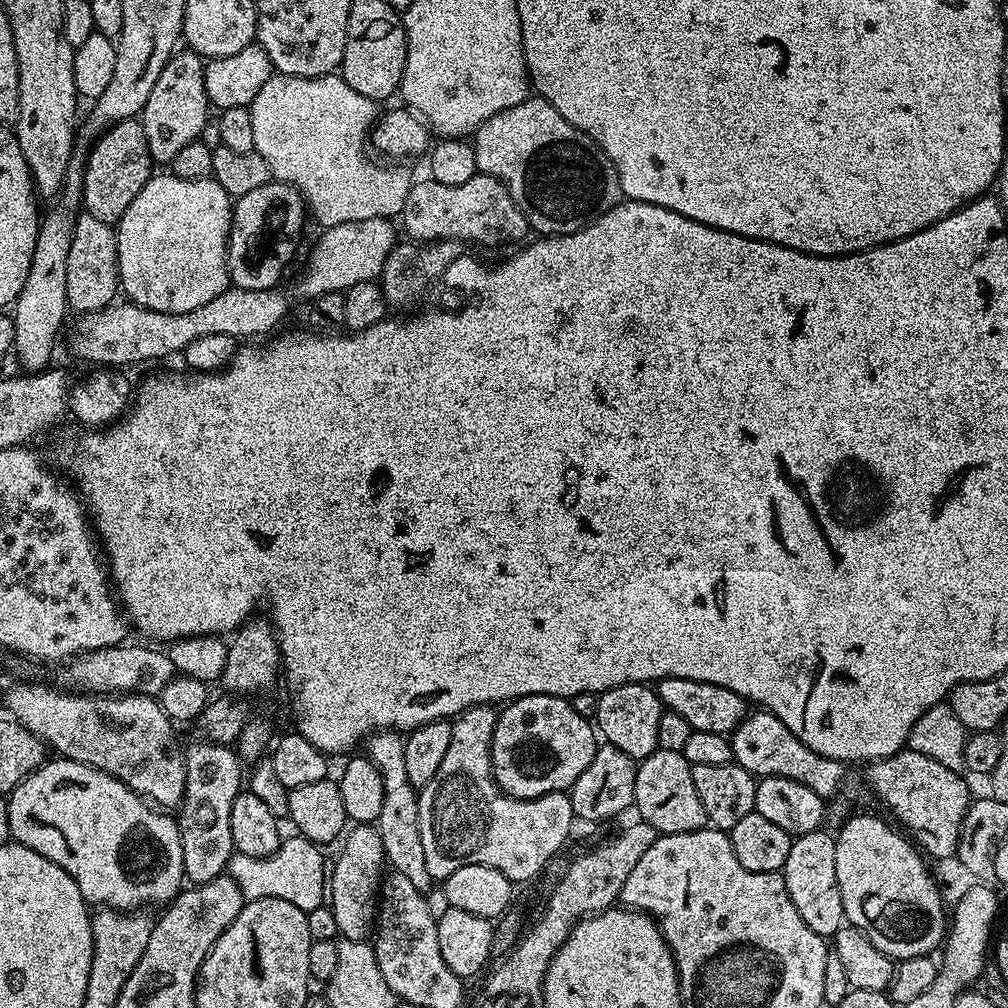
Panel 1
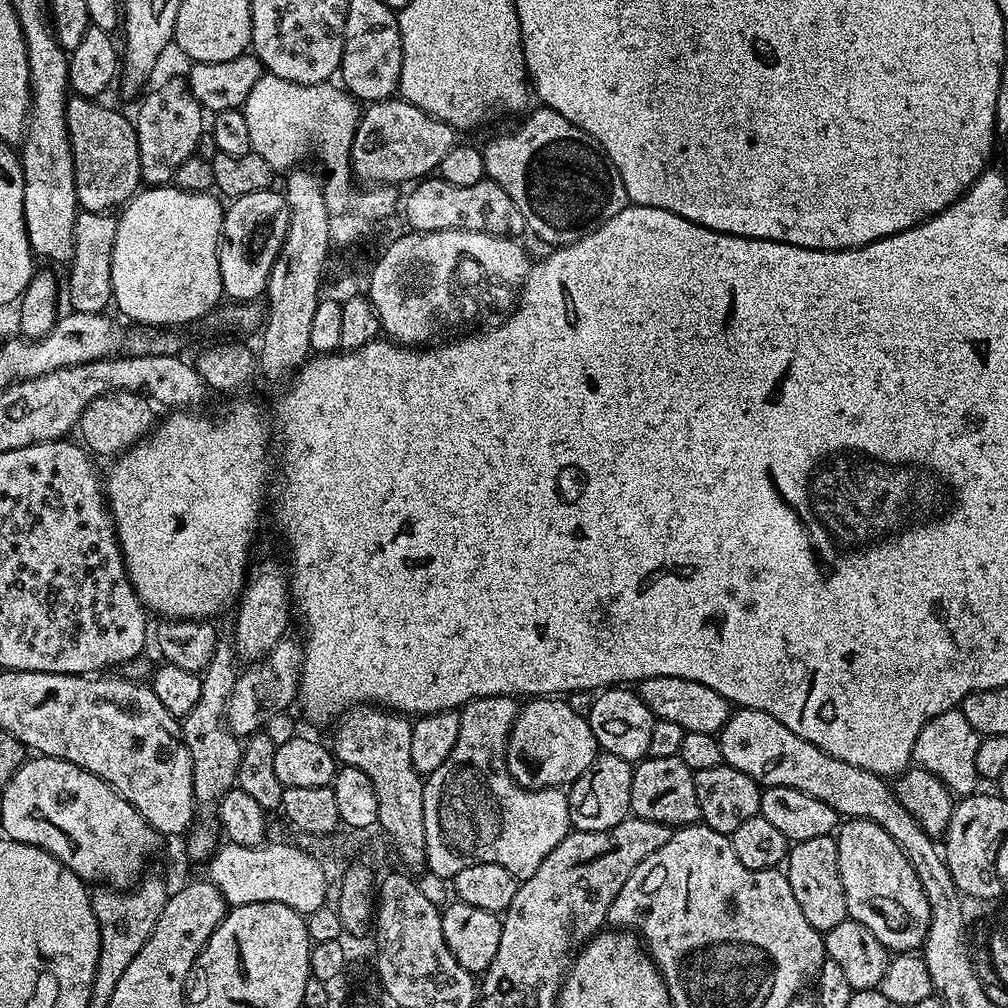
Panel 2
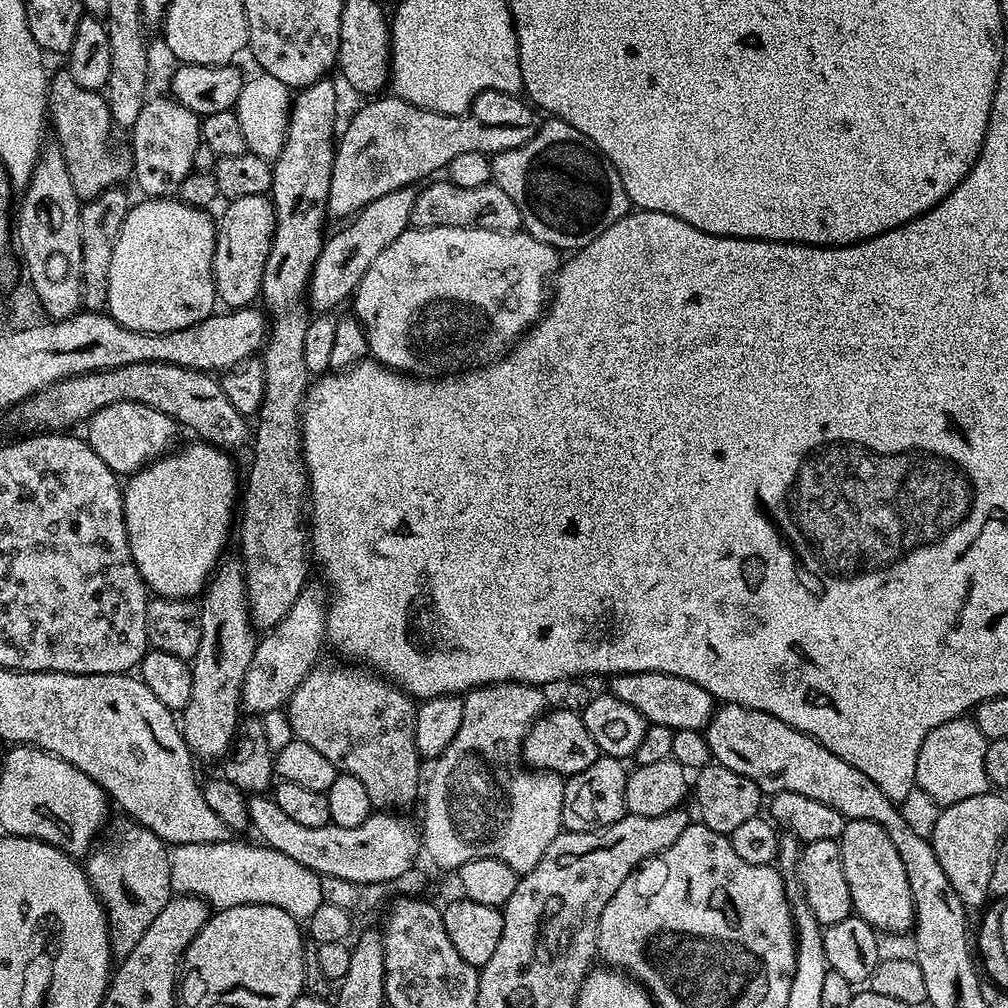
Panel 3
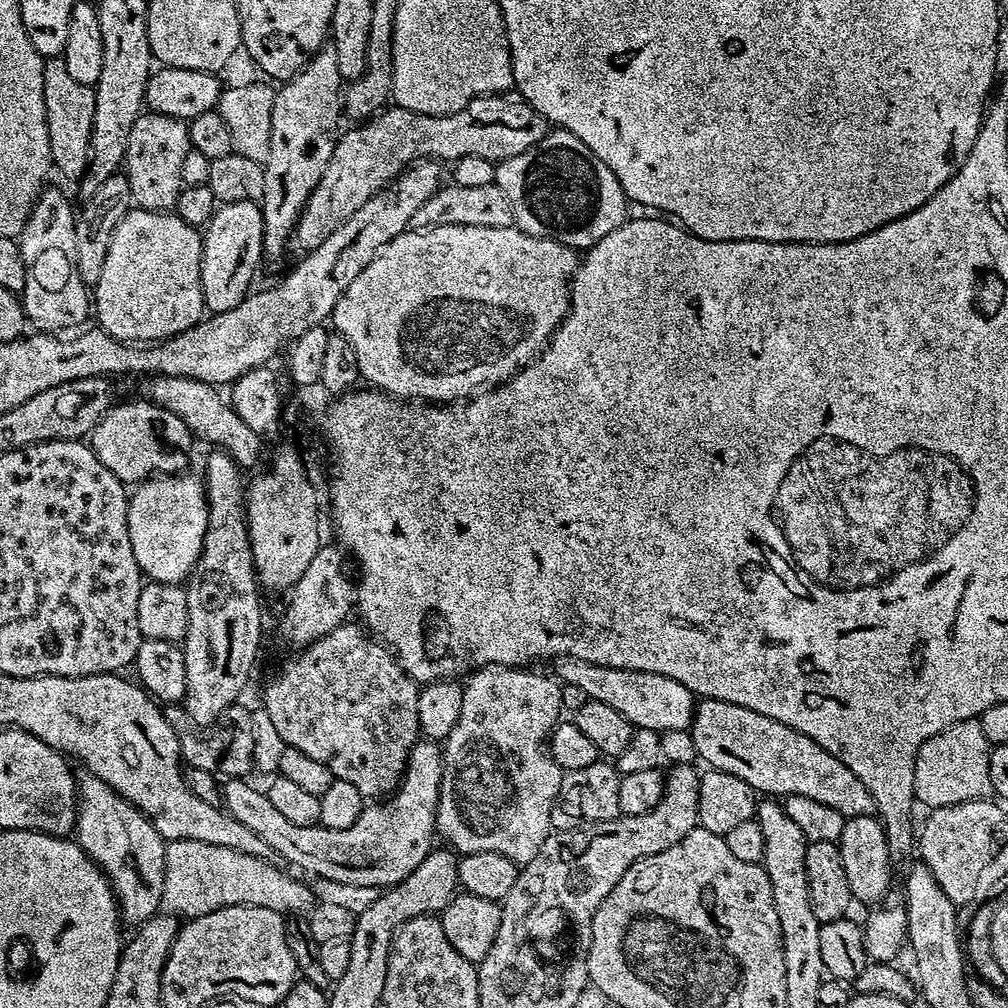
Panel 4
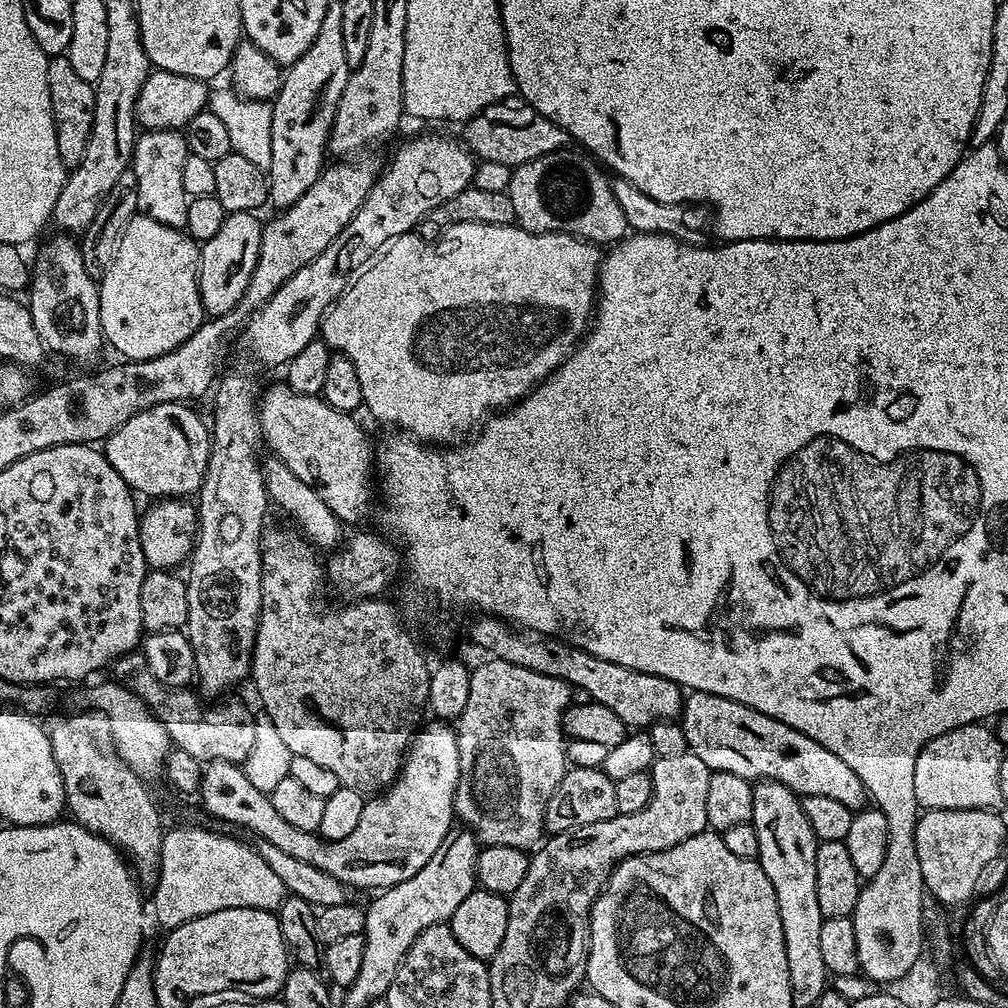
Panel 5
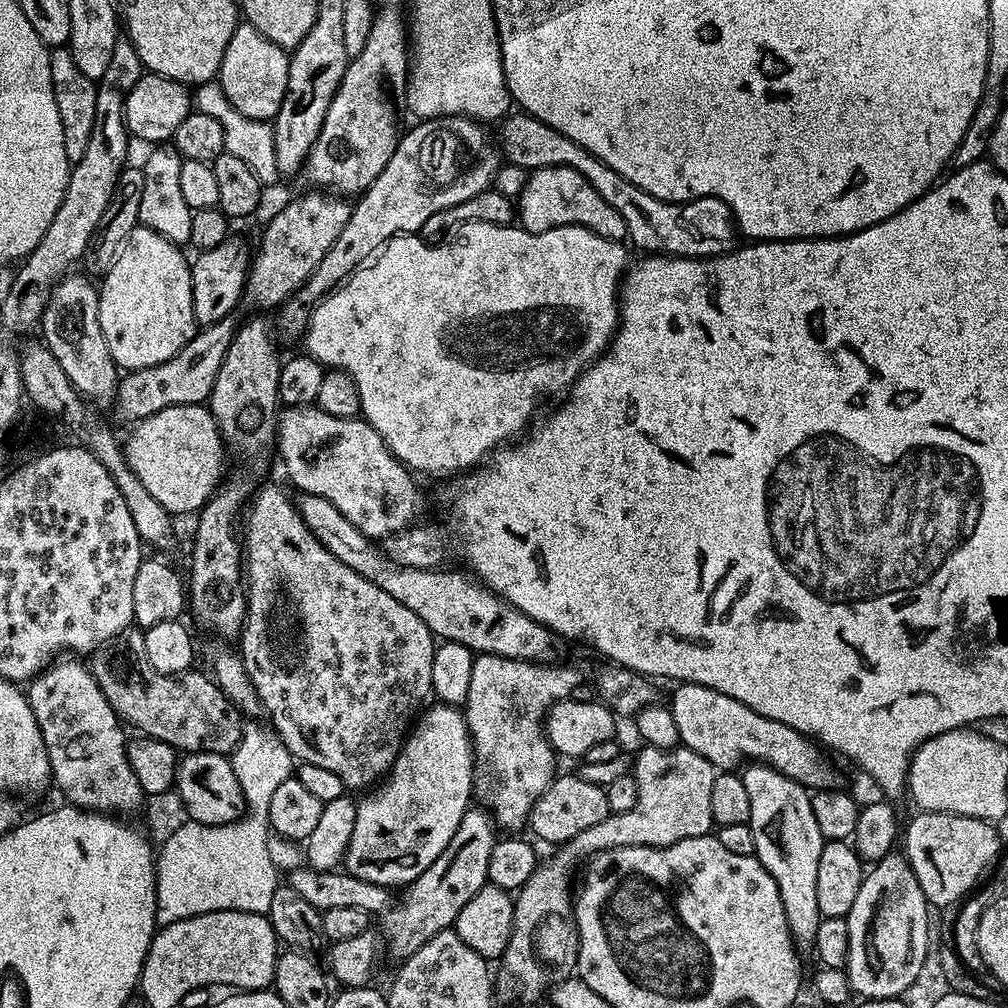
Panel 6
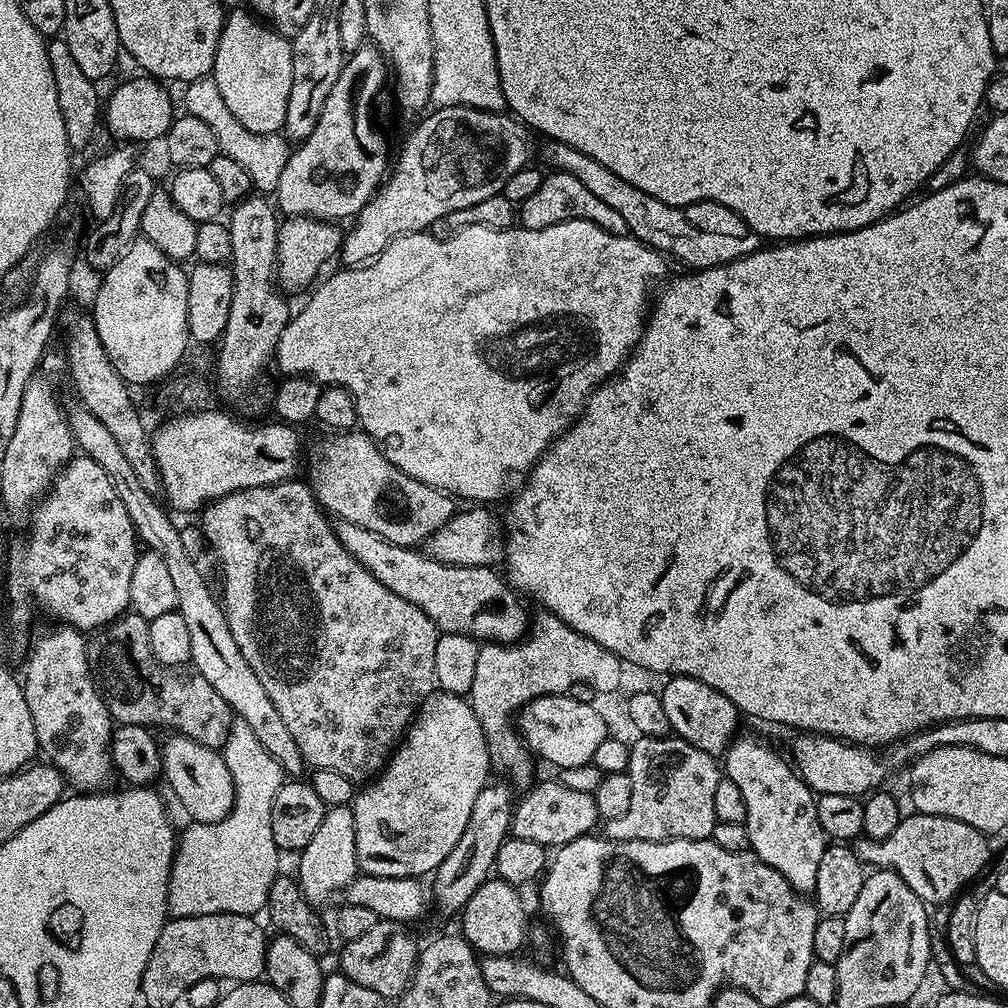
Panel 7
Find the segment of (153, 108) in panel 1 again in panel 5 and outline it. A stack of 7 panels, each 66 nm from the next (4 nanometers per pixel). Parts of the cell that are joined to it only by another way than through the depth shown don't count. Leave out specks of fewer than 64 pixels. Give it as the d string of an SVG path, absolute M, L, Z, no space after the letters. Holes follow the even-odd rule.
M167 128L144 130L137 135L130 171L136 179L136 207L139 215L154 218L154 222L162 222L171 228L184 228L190 197L182 186L182 166L186 166L189 154L183 131Z

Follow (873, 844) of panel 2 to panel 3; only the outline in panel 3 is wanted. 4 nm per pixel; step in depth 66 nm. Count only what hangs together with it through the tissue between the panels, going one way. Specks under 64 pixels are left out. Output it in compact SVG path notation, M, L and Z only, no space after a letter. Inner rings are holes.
M850 820L845 823L838 843L855 915L881 933L904 932L907 928L909 931L916 918L910 882L906 866L902 866L902 858L898 858L898 850L886 830L869 820Z

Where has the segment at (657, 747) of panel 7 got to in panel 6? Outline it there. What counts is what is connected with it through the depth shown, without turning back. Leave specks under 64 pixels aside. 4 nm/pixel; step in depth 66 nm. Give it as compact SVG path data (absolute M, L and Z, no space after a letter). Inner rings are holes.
M647 746L641 747L641 752L637 754L636 760L634 756L634 775L636 785L638 786L638 798L634 802L634 806L625 812L609 814L602 822L598 822L598 826L590 826L590 830L582 830L582 834L574 834L574 838L567 840L565 844L559 845L555 849L556 852L549 858L548 864L541 863L537 867L534 875L524 883L523 886L515 893L514 896L514 926L510 934L510 942L506 946L504 955L499 957L498 965L500 969L495 969L494 972L494 996L497 1001L500 1000L504 1004L532 1004L540 995L547 993L553 984L560 984L562 981L569 979L576 972L576 955L580 949L580 936L576 933L576 922L574 919L574 892L573 889L568 889L568 875L572 872L572 867L575 866L576 860L587 861L589 858L596 855L597 852L605 852L611 848L621 848L622 846L646 846L647 848L665 848L674 842L682 842L686 838L698 838L699 836L707 836L713 831L714 825L712 815L710 814L710 797L714 790L714 782L718 775L718 769L715 764L711 764L709 760L702 754L698 754L694 750L683 746L675 748L650 748Z

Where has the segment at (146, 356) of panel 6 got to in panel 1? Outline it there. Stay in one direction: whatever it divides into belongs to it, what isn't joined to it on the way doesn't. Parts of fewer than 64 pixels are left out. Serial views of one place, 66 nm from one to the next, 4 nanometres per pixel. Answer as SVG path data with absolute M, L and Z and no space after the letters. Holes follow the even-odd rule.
M160 174L152 175L146 182L146 186L142 186L142 190L138 190L138 198L134 198L134 202L130 202L126 214L122 214L122 218L115 225L118 266L120 267L120 287L123 295L128 295L125 297L131 303L140 304L144 308L158 310L159 312L173 312L174 314L198 310L198 306L206 306L206 302L210 302L210 298L221 296L230 286L230 277L228 275L228 232L232 229L233 203L233 197L229 196L226 190L222 190L222 186L217 180L211 178L207 180L187 180L171 174L165 174L165 176L160 176Z

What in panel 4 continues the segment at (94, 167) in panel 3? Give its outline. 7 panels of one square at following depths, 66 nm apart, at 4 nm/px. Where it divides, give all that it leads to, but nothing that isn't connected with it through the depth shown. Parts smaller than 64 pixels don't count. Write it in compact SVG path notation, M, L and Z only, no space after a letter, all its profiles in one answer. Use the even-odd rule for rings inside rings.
M63 56L45 59L42 88L46 98L46 126L50 130L50 154L55 171L60 171L68 180L79 182L88 171L88 160L92 154L96 89L91 84L76 81L70 75Z

